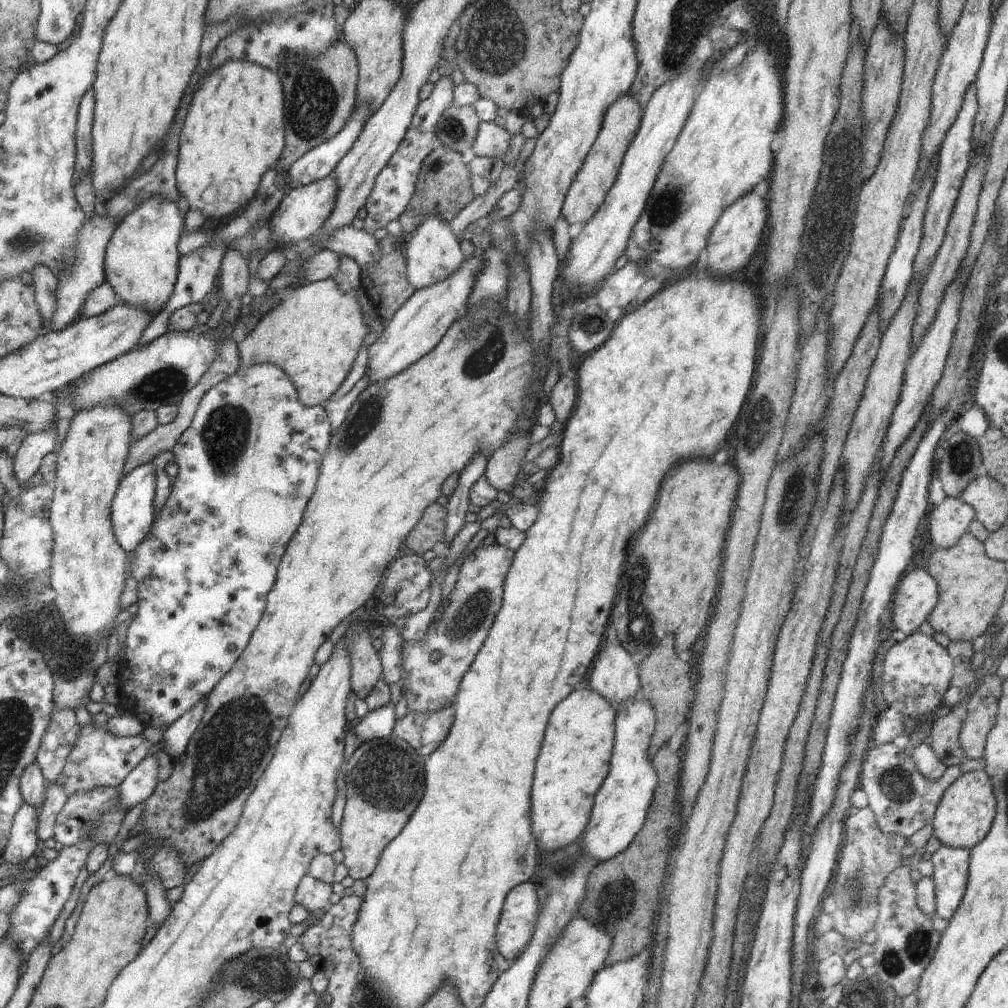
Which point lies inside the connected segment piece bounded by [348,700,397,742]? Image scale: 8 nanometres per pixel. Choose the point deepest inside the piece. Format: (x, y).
(379, 723)

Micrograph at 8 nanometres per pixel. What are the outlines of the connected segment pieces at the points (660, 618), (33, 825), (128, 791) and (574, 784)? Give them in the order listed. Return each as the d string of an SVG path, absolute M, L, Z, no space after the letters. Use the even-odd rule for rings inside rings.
M686 462L672 470L672 476L666 474L660 496L656 502L656 510L648 518L644 530L636 544L630 544L630 554L624 564L624 574L620 578L620 592L612 610L612 626L616 639L624 646L624 650L632 656L632 660L642 665L652 654L652 650L662 641L664 636L672 634L676 638L676 655L690 650L698 636L706 630L713 612L712 600L716 598L719 588L720 570L724 562L724 544L732 510L736 504L740 476L738 470L729 464L716 465L710 462Z
M24 802L14 816L8 845L2 854L4 862L20 864L35 854L41 847L40 841L36 838L37 825L36 807Z
M156 755L144 758L136 769L120 784L118 802L122 808L131 810L136 804L146 801L158 784L158 758Z
M591 689L574 690L566 700L562 700L550 716L546 736L536 760L536 774L530 792L530 812L532 812L532 836L538 842L539 851L554 852L568 846L583 833L590 820L596 792L604 783L609 772L609 764L615 742L615 723L617 711Z

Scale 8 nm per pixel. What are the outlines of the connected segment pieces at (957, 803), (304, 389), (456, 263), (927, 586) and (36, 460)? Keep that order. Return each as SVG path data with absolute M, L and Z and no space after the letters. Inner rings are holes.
M978 770L962 774L942 796L936 813L934 814L933 836L940 843L950 848L971 850L976 847L990 831L996 815L996 800L992 782L985 770Z
M334 278L317 281L304 287L295 287L282 298L281 303L260 315L256 326L238 338L241 368L248 368L260 362L272 362L290 376L290 380L298 390L300 402L306 408L325 405L332 395L342 391L341 384L351 371L360 346L366 341L362 340L362 336L366 334L366 330L362 328L364 325L362 308L358 302L358 290L342 294Z
M438 214L428 216L412 232L412 235L405 238L403 249L408 282L414 286L415 290L428 288L428 286L432 286L432 284L448 278L450 274L454 274L462 266L465 258L458 238L456 238L456 234L450 228L450 222L444 222Z
M915 566L906 573L893 593L892 629L907 635L919 631L938 603L938 592L936 580L926 567Z
M55 425L52 426L52 428L48 428L48 430L42 430L42 432L36 432L36 434L28 434L26 438L24 438L14 458L14 476L16 476L16 480L23 486L37 479L42 460L49 453L55 452L54 450L58 437L56 432L57 426Z

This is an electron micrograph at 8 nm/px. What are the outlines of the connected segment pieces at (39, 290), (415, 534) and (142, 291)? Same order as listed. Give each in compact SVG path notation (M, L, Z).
M36 264L30 270L30 274L32 274L34 282L38 312L42 316L42 322L46 324L52 320L52 316L56 312L56 284L58 284L58 279L52 274L52 270L44 264Z
M438 503L428 506L418 525L408 534L404 549L424 555L427 550L432 550L438 542L442 543L446 516L447 512L444 506Z
M152 194L117 226L105 256L106 281L120 296L124 304L140 306L150 314L158 315L177 282L179 264L179 240L184 227L185 215L176 203L164 200L160 194Z

